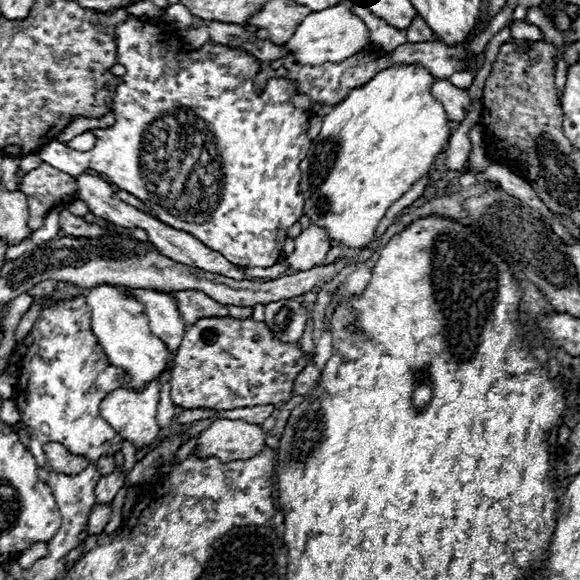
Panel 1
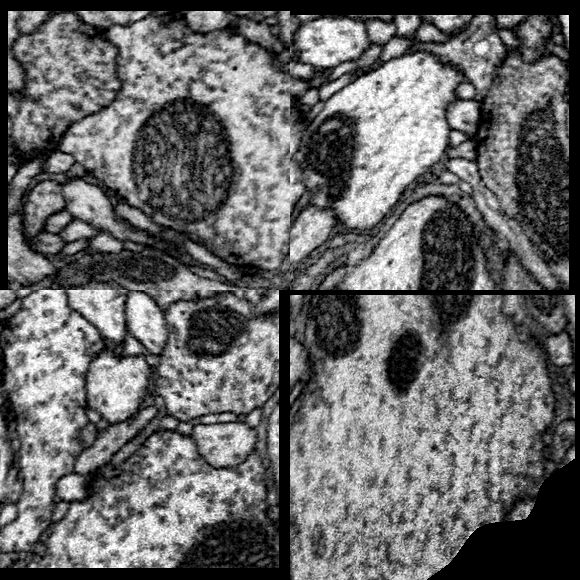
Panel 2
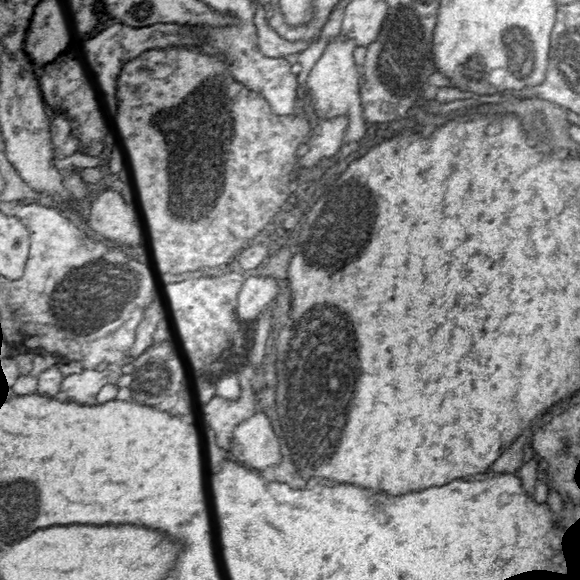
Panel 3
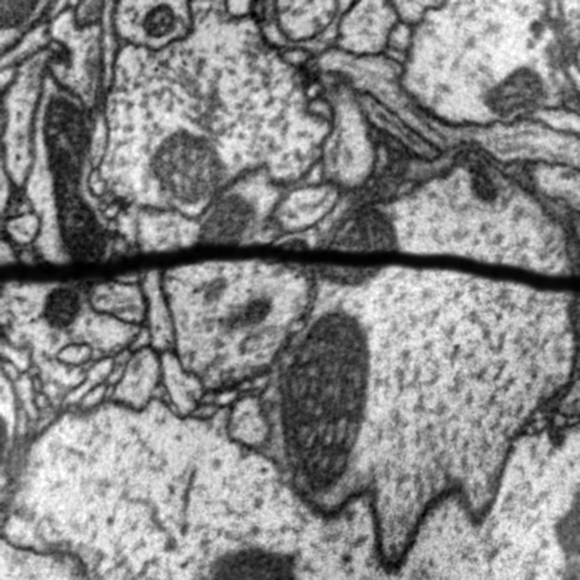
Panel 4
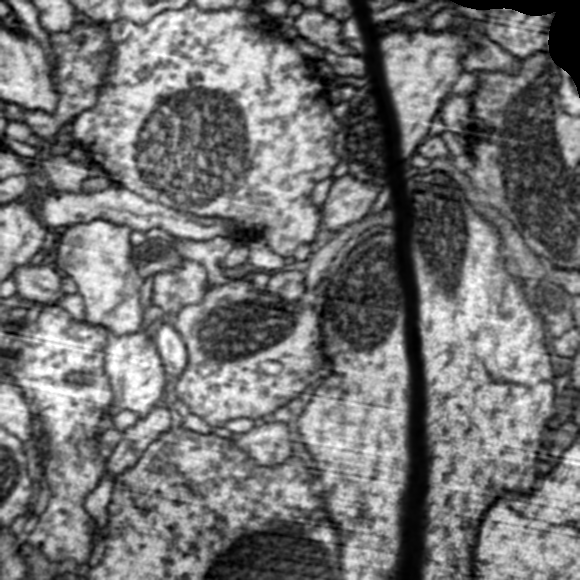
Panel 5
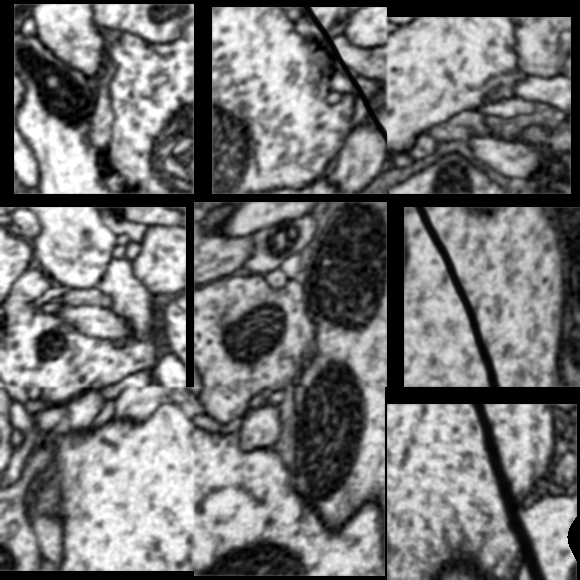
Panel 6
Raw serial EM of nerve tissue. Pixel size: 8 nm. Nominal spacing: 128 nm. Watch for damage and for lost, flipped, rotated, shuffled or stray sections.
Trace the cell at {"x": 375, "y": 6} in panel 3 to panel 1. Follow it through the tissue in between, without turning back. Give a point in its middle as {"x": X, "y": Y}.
{"x": 330, "y": 36}

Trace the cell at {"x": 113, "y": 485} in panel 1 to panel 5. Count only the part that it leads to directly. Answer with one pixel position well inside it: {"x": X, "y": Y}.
{"x": 135, "y": 441}

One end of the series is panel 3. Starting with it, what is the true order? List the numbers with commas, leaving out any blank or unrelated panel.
3, 4, 6, 5, 2, 1

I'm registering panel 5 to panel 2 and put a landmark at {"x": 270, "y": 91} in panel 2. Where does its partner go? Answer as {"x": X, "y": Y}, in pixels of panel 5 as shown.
{"x": 281, "y": 84}

